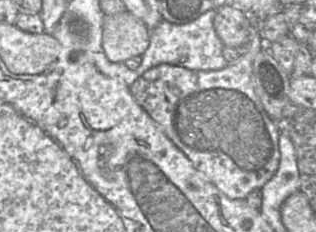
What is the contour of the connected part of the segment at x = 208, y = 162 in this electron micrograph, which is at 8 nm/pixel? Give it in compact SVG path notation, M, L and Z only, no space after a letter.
M250 16L251 32L247 42L235 48L241 54L238 61L220 70L190 70L160 64L147 70L129 87L137 103L161 127L166 136L189 158L195 169L230 199L245 199L255 189L261 189L276 173L280 162L279 134L275 121L266 113L256 93L252 64L262 50L260 20Z

